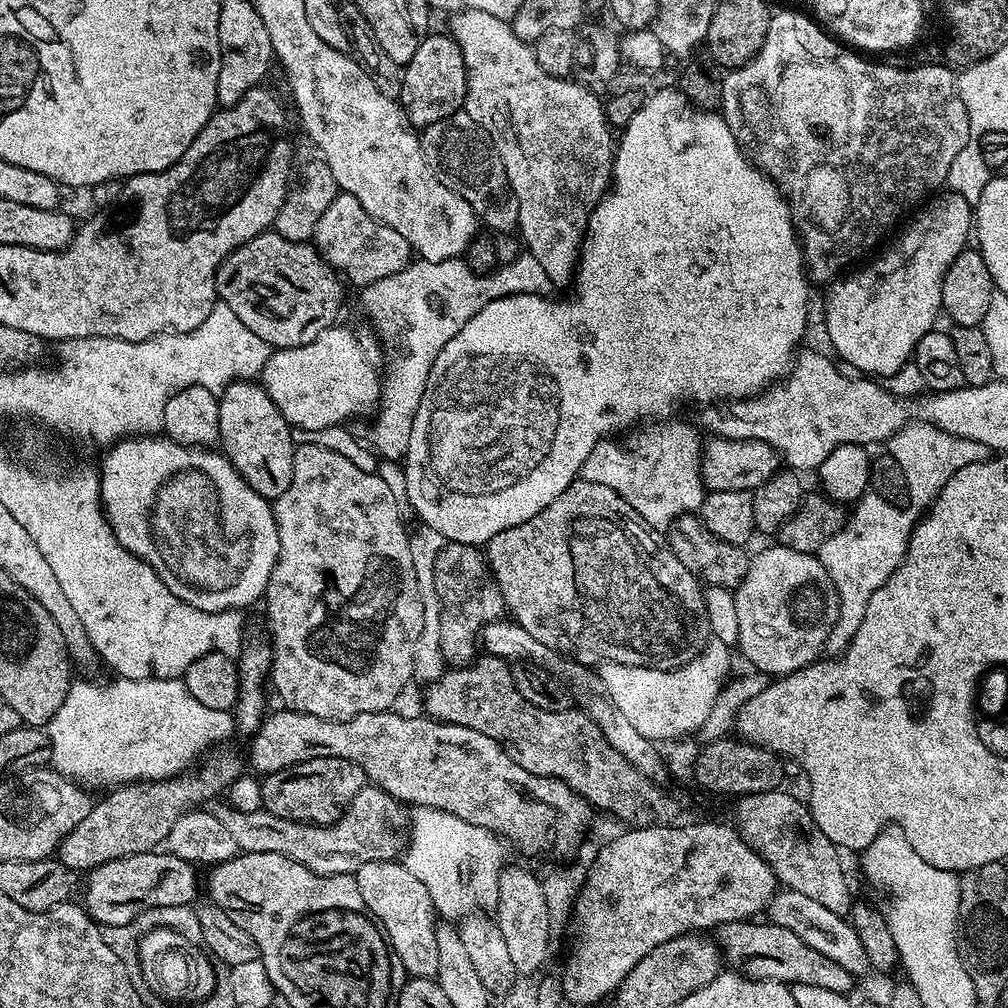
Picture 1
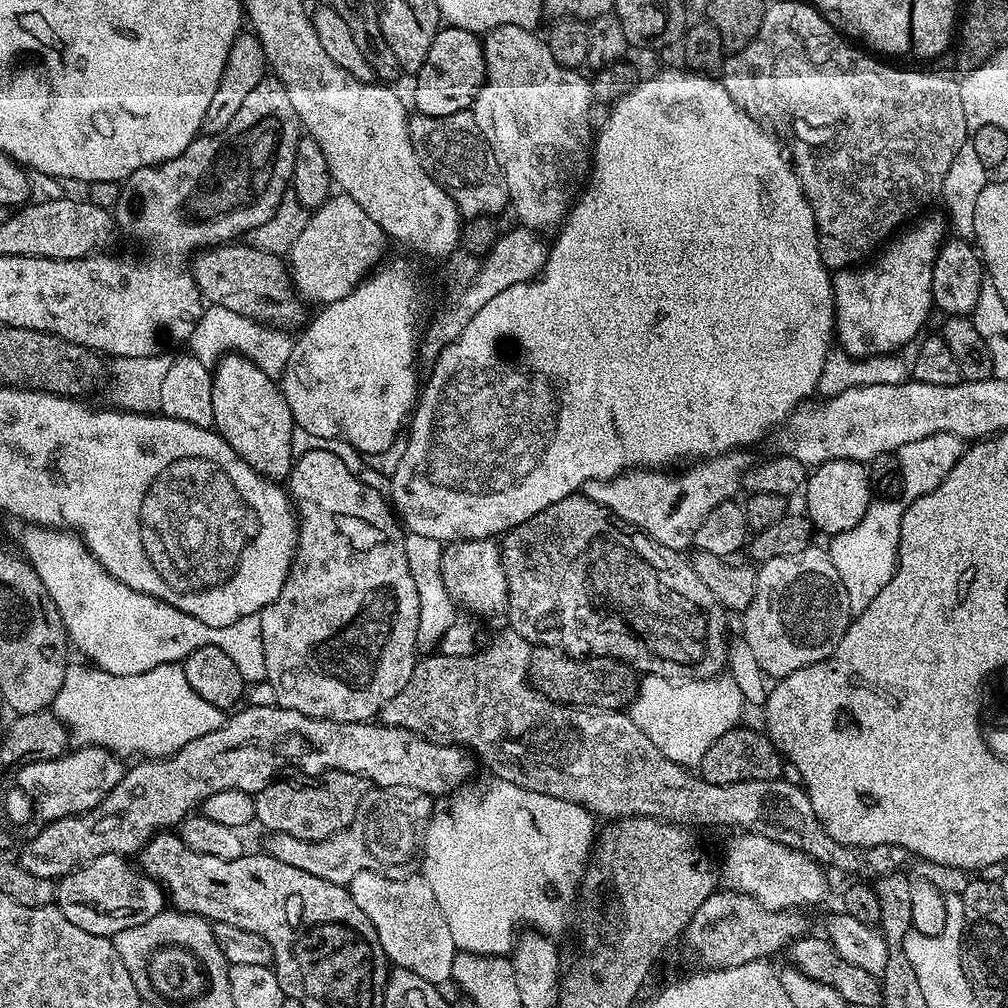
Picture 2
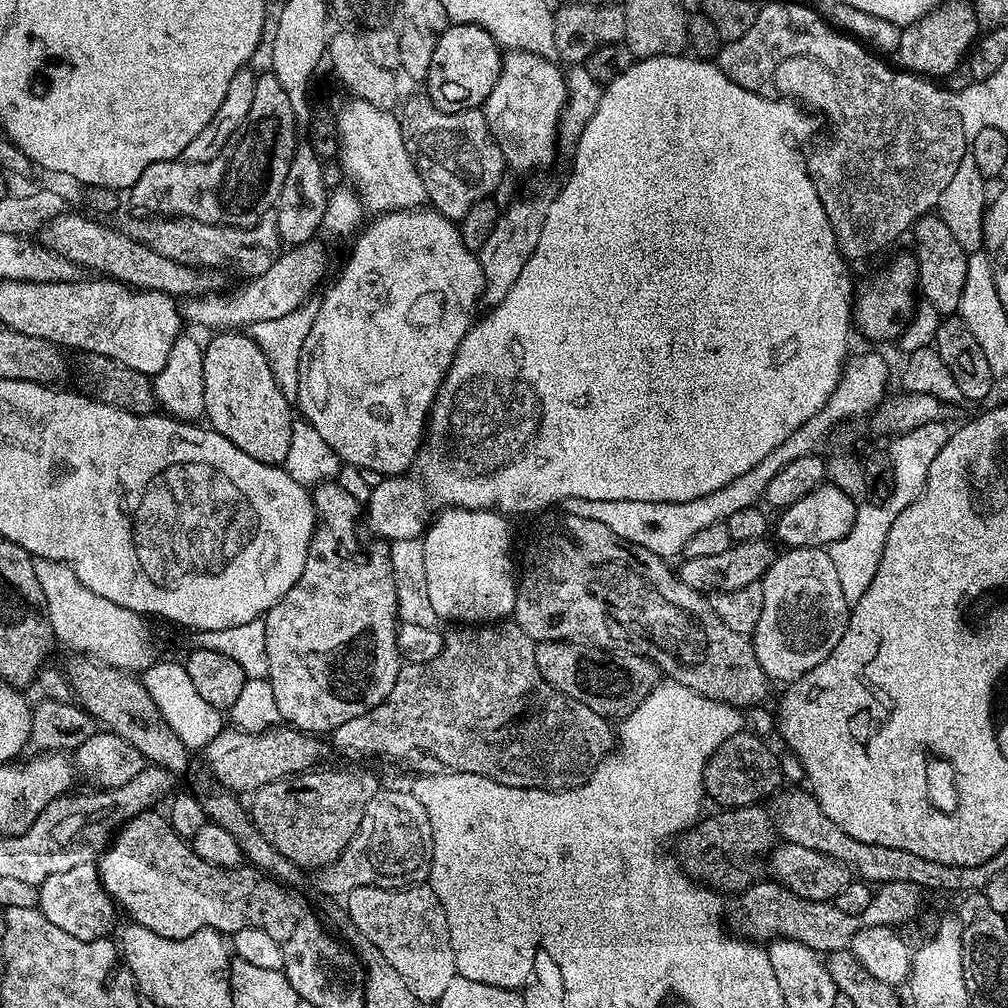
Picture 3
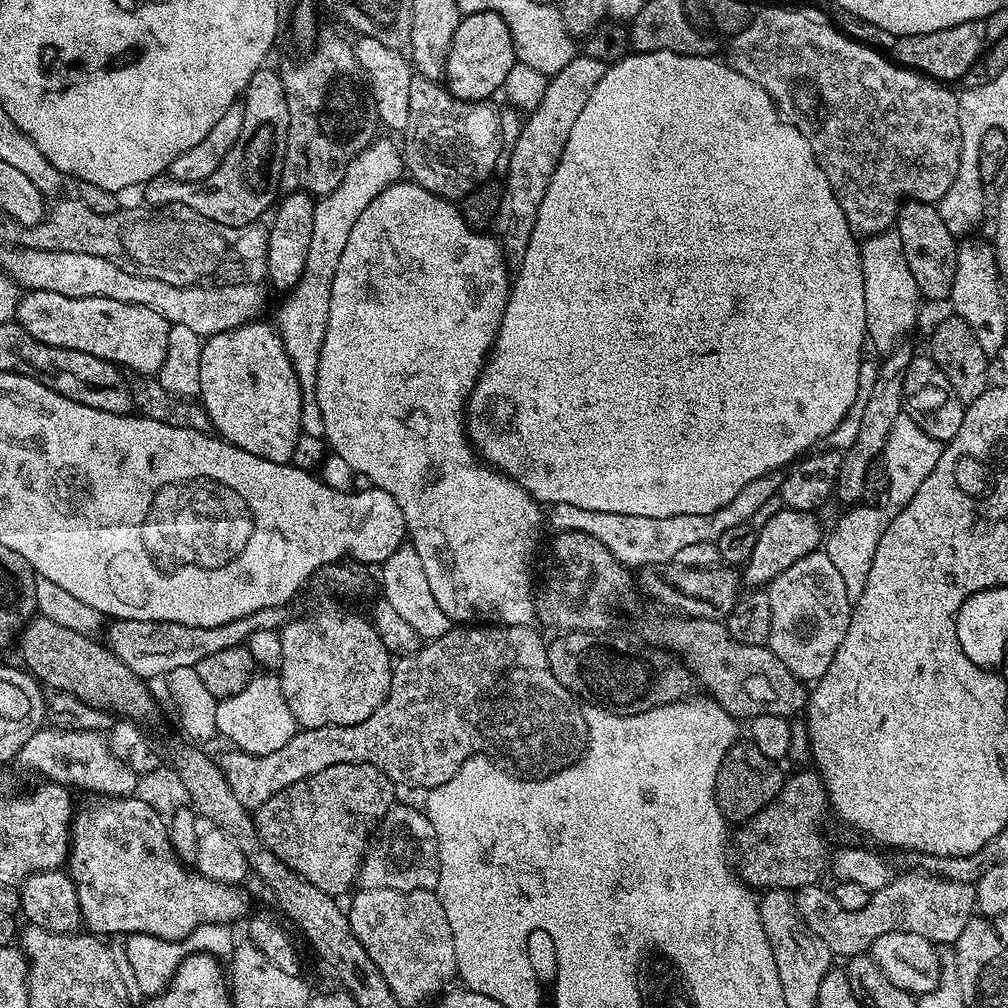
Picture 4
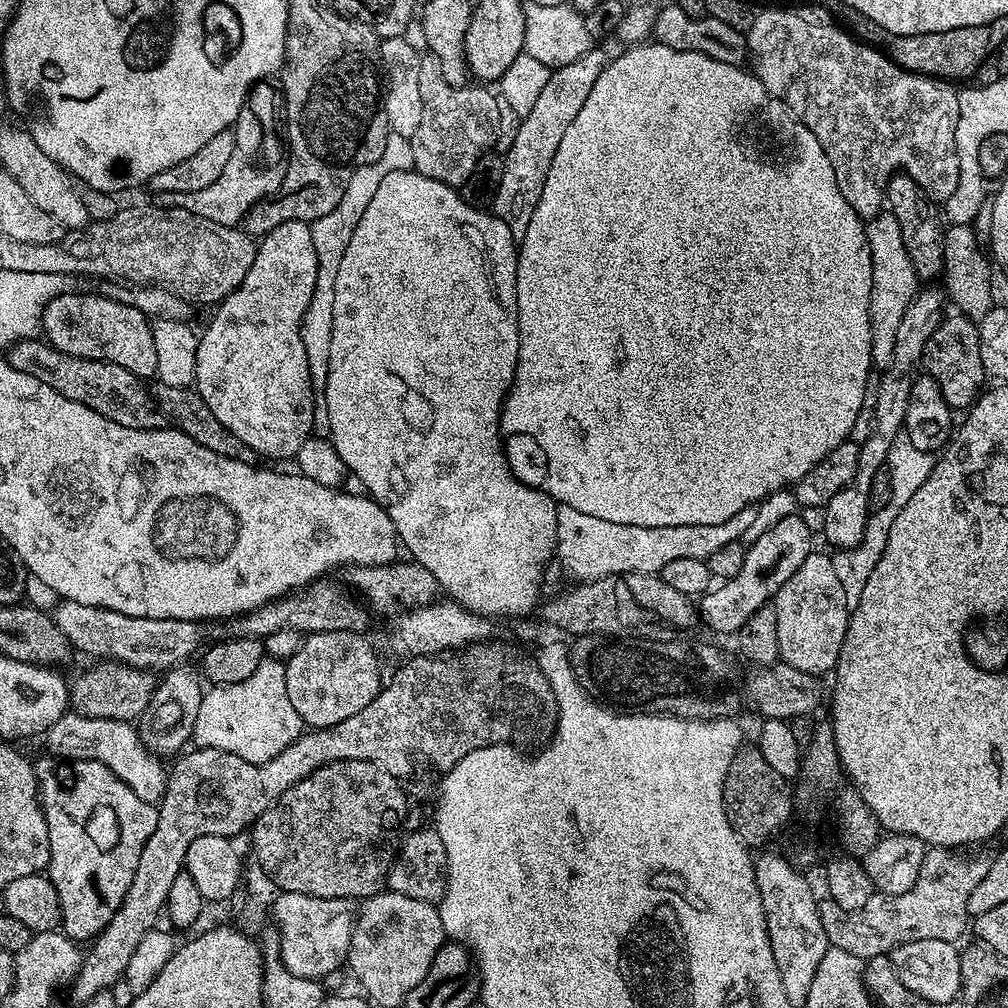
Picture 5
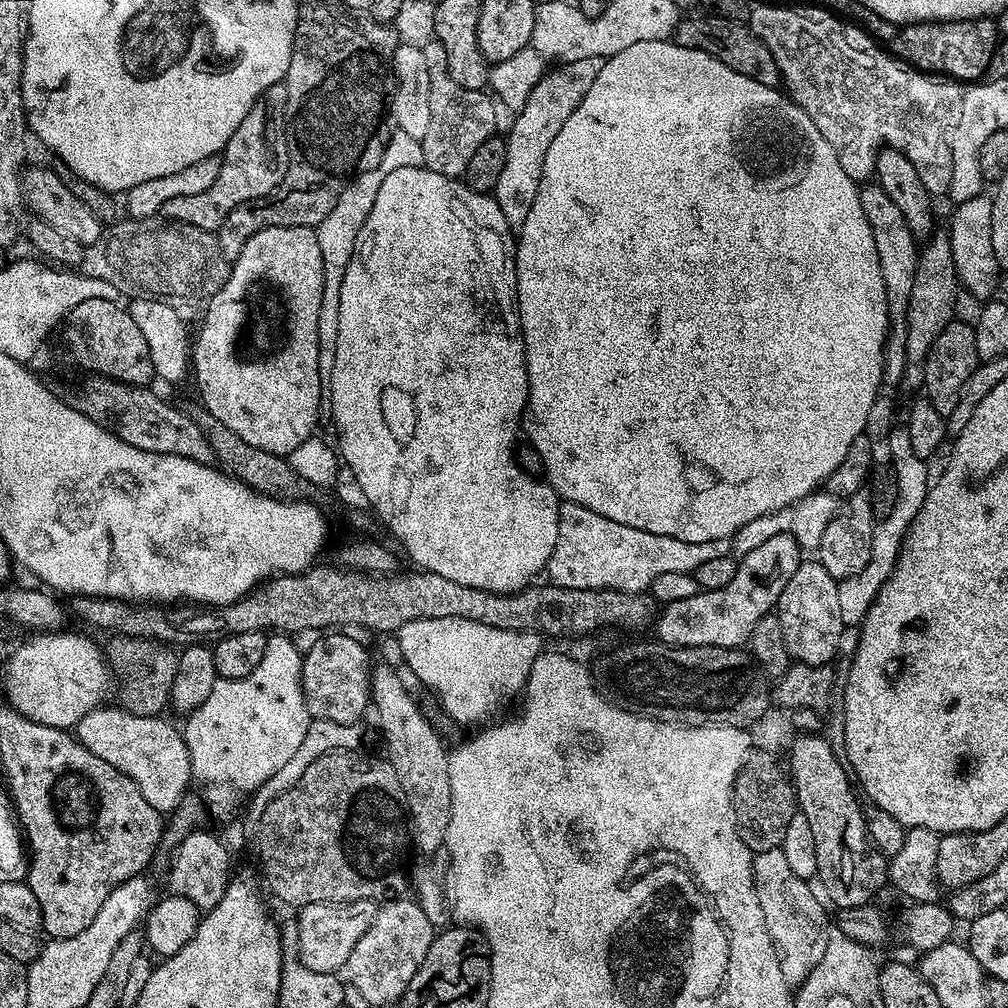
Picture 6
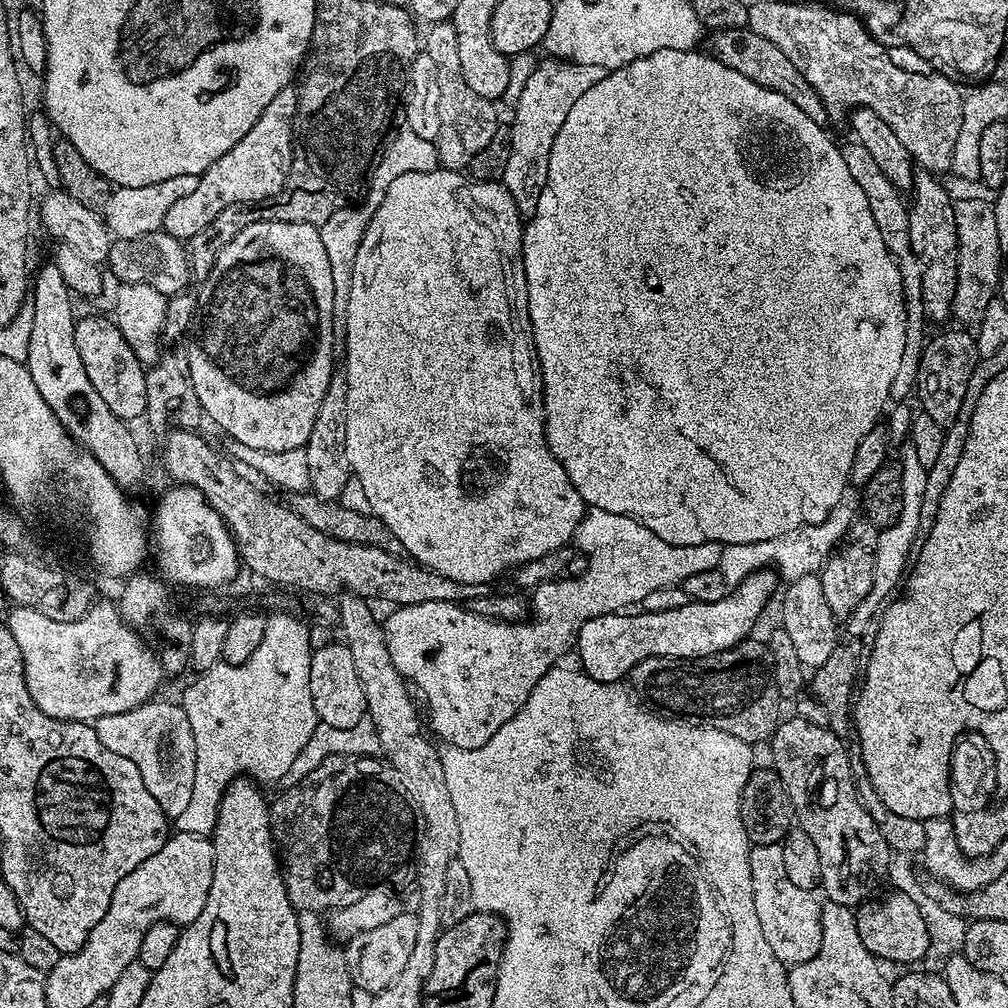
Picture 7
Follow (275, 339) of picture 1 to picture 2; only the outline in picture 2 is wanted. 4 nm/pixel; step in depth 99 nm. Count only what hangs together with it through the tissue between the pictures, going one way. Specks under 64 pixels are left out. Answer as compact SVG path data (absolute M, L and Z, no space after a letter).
M229 242L209 248L191 261L190 271L201 297L209 305L234 310L234 314L242 314L260 324L303 325L306 304L296 295L287 263L274 254L240 243L244 242Z

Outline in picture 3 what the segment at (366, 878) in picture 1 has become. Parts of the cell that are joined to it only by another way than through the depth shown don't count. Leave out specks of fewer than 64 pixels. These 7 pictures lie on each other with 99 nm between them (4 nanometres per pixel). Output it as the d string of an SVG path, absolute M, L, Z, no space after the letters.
M428 886L407 888L355 888L346 897L346 911L357 933L373 944L381 956L414 990L420 1000L439 1002L450 978L458 974L456 955L452 949L452 935L448 933L442 902Z

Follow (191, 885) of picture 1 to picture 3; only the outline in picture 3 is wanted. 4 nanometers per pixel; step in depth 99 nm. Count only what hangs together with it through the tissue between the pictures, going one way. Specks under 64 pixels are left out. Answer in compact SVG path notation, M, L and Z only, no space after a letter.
M95 863L73 866L66 874L54 874L38 885L38 891L40 912L46 914L46 919L54 922L54 926L66 930L66 934L74 934L74 938L99 940L107 937L118 917L118 909L102 886Z

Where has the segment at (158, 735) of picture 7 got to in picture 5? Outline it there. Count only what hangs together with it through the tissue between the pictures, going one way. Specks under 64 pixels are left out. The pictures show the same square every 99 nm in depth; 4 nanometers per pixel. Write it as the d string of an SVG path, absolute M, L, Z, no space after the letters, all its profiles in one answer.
M69 710L64 713L62 718L58 718L58 722L54 722L54 726L48 728L46 739L48 739L49 748L47 751L53 757L60 760L97 760L102 762L119 780L126 782L126 786L130 786L130 790L134 790L134 794L138 794L138 798L142 798L146 802L156 804L164 794L166 768L160 765L163 764L161 757L153 756L140 740L135 723L126 720L111 720L110 718L86 718L82 714Z

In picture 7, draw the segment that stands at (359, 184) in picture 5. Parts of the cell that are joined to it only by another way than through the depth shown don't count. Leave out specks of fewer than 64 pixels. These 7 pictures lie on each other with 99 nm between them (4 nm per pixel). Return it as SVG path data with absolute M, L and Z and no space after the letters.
M406 126L401 127L401 132L398 132L391 137L386 151L380 157L380 163L372 169L367 189L362 199L356 202L361 204L353 203L351 206L334 210L334 214L330 214L330 218L326 218L326 222L319 225L322 246L326 246L326 258L330 258L330 275L334 277L334 338L337 342L343 341L346 330L346 302L350 298L354 258L358 258L358 246L366 234L366 226L370 226L370 218L374 218L374 210L382 206L382 198L386 198L386 190L390 182L394 182L394 178L407 172L433 172L441 167L438 150L433 141L421 138Z

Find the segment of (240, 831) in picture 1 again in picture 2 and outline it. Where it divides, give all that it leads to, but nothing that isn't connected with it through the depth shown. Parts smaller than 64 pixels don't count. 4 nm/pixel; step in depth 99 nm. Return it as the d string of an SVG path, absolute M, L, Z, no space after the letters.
M372 786L362 798L352 825L344 831L325 840L303 840L290 834L273 832L263 837L263 851L278 858L278 862L286 862L286 866L306 870L306 874L314 874L314 878L335 884L346 886L354 874L363 872L380 872L383 876L403 880L413 875L421 863L424 833L428 831L433 807L433 797L410 790L410 786Z

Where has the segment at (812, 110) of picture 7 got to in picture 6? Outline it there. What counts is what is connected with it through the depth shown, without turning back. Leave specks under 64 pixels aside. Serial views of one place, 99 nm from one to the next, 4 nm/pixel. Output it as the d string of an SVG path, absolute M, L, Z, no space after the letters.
M717 16L701 17L681 21L674 33L674 42L687 49L702 50L704 53L718 58L732 70L746 74L747 77L753 77L762 85L774 88L781 83L780 71L777 63L774 62L773 55L770 54L769 48L752 32L749 25L743 21L720 19Z

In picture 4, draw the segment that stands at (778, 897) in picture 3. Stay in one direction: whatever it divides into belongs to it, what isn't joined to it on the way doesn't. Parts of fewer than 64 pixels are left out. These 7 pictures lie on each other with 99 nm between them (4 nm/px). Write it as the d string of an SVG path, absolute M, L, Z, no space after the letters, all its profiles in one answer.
M919 870L901 873L901 876L900 873L893 875L882 890L871 893L862 910L842 910L831 891L827 887L820 888L819 883L797 888L794 892L796 915L818 934L818 938L822 938L822 942L826 942L836 958L867 953L874 938L882 938L882 934L890 934L894 930L922 934L922 938L937 946L955 945L958 934L962 934L966 922L974 915L976 894L973 885L950 882Z

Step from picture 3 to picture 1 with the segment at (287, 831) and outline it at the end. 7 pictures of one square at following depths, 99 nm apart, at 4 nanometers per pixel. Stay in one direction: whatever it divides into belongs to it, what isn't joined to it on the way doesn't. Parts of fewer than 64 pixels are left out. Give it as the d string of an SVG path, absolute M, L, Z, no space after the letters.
M314 756L300 764L292 764L277 772L267 773L260 780L263 811L273 812L287 820L300 820L304 824L333 824L340 819L342 810L366 787L362 766L346 758Z

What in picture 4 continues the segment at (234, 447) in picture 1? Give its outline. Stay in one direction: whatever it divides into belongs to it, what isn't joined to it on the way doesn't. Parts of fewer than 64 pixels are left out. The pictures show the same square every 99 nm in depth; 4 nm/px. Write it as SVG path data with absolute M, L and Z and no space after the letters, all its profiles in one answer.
M249 322L234 330L214 334L203 341L202 382L198 400L203 404L215 435L220 439L258 458L286 464L295 457L296 443L302 435L300 419L304 416L306 398L300 393L300 383L279 331L273 325L271 328L268 324L260 323Z

